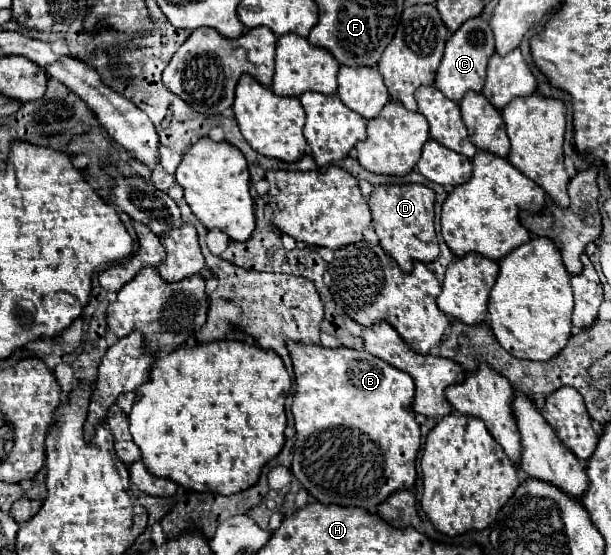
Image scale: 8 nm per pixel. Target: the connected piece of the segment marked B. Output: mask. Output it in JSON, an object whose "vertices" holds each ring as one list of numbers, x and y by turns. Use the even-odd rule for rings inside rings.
{"vertices":[[289,340,287,342,287,350,289,350,289,356,293,360,293,370,295,370,295,394,293,394,293,404,291,404,291,414,293,414,293,420,295,420,295,430,297,430,297,436,295,436,295,450,293,450,293,464,291,464,291,472,293,476,301,482,301,486,321,504,335,504,335,506,357,506,357,508,363,508,367,510,369,514,375,514,377,506,387,500,387,496,391,496,393,492,401,490,401,488,413,488,415,484,415,478,417,478,417,472,415,472,415,458,417,458,417,452,419,452,419,446,421,446,421,438,419,438,419,424,415,422,415,412,411,412,411,402,413,402,413,396,415,396,415,384,411,380,409,374,389,366,387,362,371,356,369,352,363,352,363,350,351,350,351,348,323,348,323,346,305,346,305,344,299,344,299,342,293,342]]}

